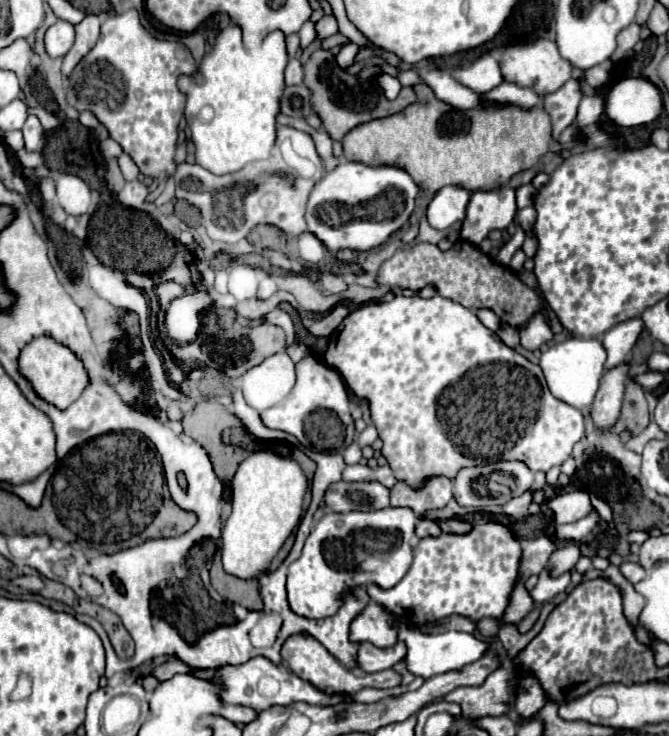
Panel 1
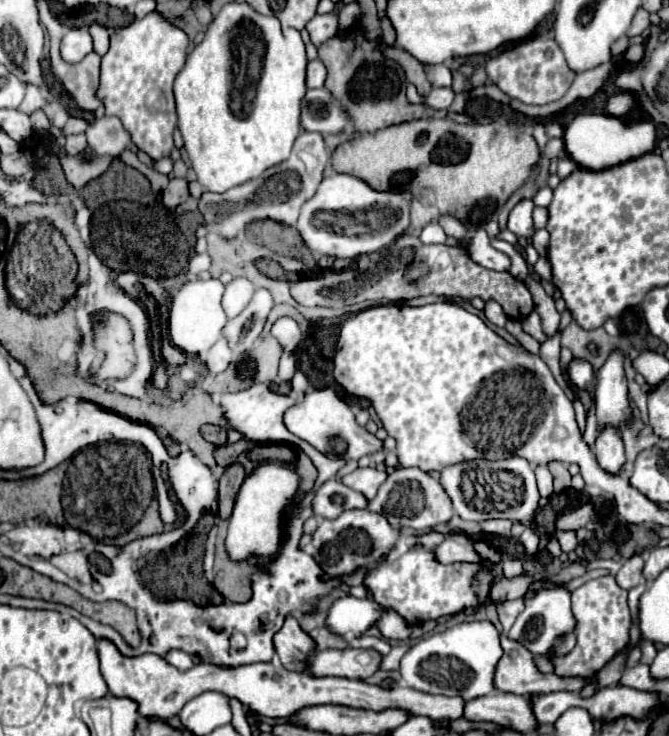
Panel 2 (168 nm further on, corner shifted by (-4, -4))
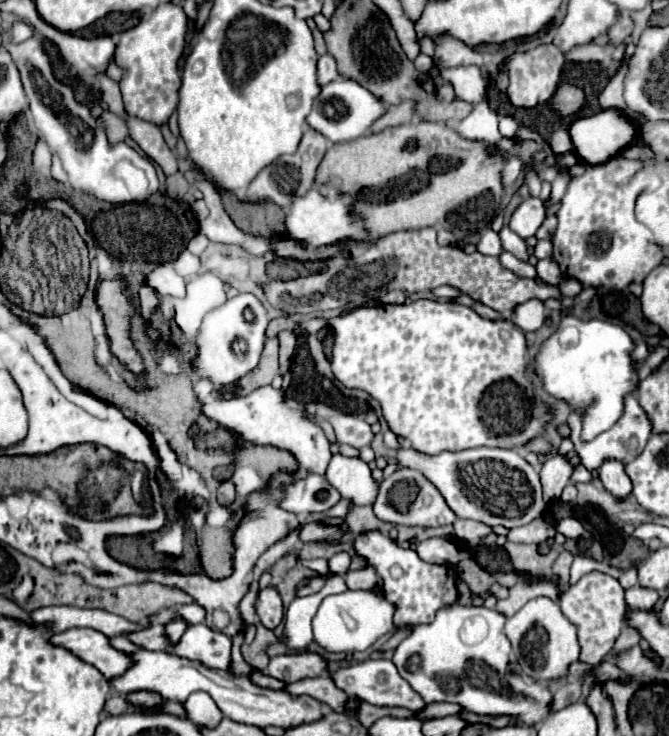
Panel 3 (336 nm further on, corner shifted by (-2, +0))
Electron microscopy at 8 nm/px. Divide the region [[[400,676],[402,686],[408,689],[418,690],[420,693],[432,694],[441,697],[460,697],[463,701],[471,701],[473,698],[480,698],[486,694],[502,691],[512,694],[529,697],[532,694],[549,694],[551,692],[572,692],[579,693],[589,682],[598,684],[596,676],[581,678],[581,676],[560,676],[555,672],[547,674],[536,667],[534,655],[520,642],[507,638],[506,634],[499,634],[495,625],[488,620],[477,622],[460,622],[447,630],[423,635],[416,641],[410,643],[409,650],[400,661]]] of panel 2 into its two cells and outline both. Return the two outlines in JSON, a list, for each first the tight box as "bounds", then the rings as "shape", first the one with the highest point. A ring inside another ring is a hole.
[{"bounds":[400,620,503,701],"shape":[[[488,620],[460,622],[447,630],[423,635],[410,643],[400,661],[402,686],[441,697],[460,697],[471,701],[495,693],[496,665],[503,658],[501,634]]]},{"bounds":[495,634,598,697],"shape":[[[502,634],[500,640],[503,649],[503,658],[499,661],[499,665],[496,665],[495,670],[495,686],[497,691],[529,697],[532,694],[549,694],[551,692],[563,691],[579,693],[589,682],[598,684],[596,676],[588,679],[581,678],[581,676],[560,676],[556,675],[555,672],[544,674],[544,672],[541,672],[536,667],[534,655],[528,649],[525,649],[525,646],[521,645],[520,642],[510,640],[506,634]]]}]

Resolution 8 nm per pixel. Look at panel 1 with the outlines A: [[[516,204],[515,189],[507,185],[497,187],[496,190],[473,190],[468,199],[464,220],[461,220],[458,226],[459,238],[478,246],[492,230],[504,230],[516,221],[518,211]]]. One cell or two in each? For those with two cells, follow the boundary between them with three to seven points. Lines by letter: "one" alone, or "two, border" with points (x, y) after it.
A: one

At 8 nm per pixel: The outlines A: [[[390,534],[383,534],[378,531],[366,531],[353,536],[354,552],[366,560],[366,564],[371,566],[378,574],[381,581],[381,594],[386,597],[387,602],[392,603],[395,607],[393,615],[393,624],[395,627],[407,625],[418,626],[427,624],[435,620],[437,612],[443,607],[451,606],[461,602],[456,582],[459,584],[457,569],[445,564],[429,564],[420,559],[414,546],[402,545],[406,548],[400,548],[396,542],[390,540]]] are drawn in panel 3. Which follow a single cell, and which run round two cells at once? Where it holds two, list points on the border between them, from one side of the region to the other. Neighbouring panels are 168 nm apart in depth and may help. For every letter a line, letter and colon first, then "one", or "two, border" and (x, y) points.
A: one

